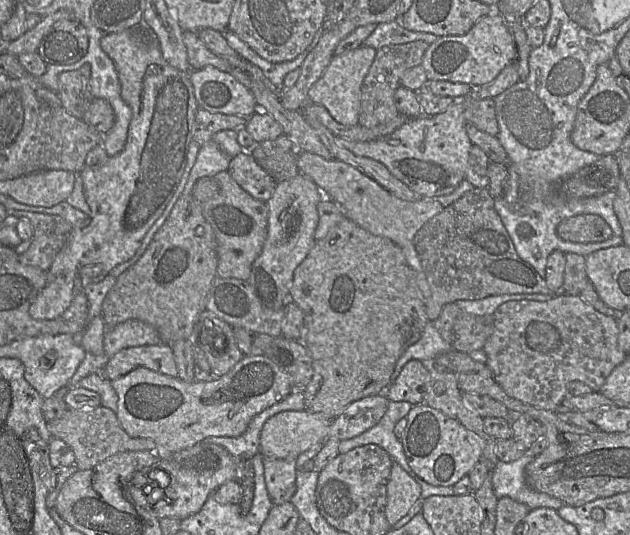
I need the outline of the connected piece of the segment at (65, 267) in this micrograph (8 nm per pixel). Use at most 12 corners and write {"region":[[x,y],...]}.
{"region":[[105,33],[132,111],[80,172],[90,213],[29,308],[59,317],[135,255],[200,148],[191,71]]}

